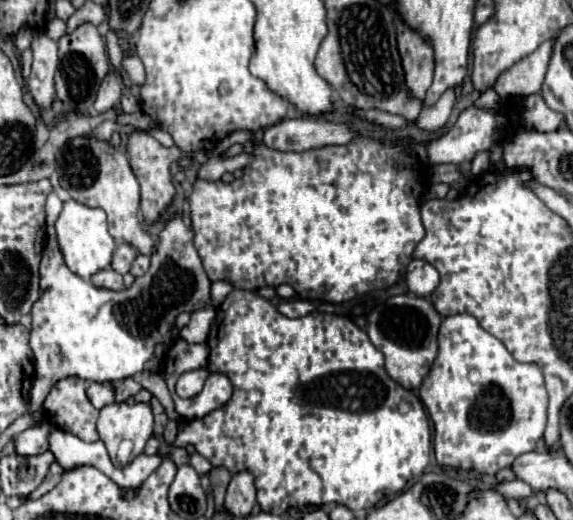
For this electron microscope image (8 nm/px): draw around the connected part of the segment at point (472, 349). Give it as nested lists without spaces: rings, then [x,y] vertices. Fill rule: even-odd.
[[[470,314],[446,316],[438,332],[438,346],[438,358],[418,390],[434,424],[434,452],[438,464],[494,476],[502,468],[512,466],[520,454],[532,452],[546,430],[548,394],[540,368],[536,364],[516,362],[506,346],[480,328],[478,320]]]

